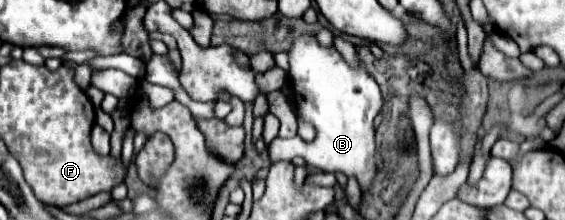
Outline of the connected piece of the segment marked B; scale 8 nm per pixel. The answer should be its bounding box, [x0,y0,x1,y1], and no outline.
[270,35,382,191]

